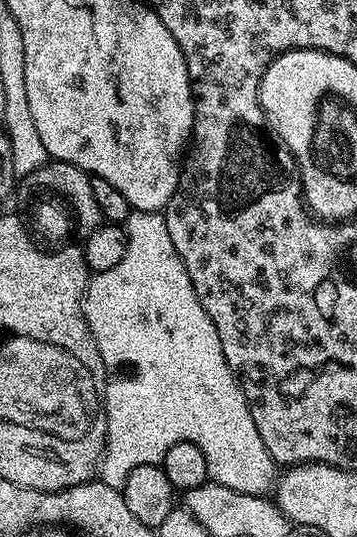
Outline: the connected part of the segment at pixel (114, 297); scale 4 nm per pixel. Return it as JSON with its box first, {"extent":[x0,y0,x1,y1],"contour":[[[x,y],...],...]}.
{"extent":[82,211,276,497],"contour":[[[131,211],[130,217],[124,221],[124,227],[130,236],[128,254],[124,254],[120,266],[112,266],[112,270],[93,273],[86,285],[86,296],[82,299],[82,312],[86,316],[92,338],[96,342],[96,350],[100,350],[100,358],[106,367],[106,387],[104,389],[106,446],[102,450],[100,461],[102,483],[120,490],[124,486],[128,474],[132,474],[132,470],[136,470],[136,466],[161,465],[164,454],[168,454],[168,450],[172,450],[172,446],[176,446],[176,442],[192,442],[192,446],[200,446],[200,450],[204,453],[211,481],[231,490],[239,491],[241,494],[265,497],[276,484],[274,459],[268,454],[268,446],[264,446],[264,442],[260,438],[260,430],[256,430],[256,422],[252,422],[252,410],[238,384],[238,377],[235,376],[234,371],[231,370],[224,358],[220,334],[216,330],[212,318],[204,310],[204,306],[200,306],[200,298],[196,298],[192,278],[188,278],[188,270],[184,266],[184,262],[180,258],[180,254],[176,254],[176,246],[172,246],[172,237],[168,235],[168,222],[165,215],[162,212]]]}

